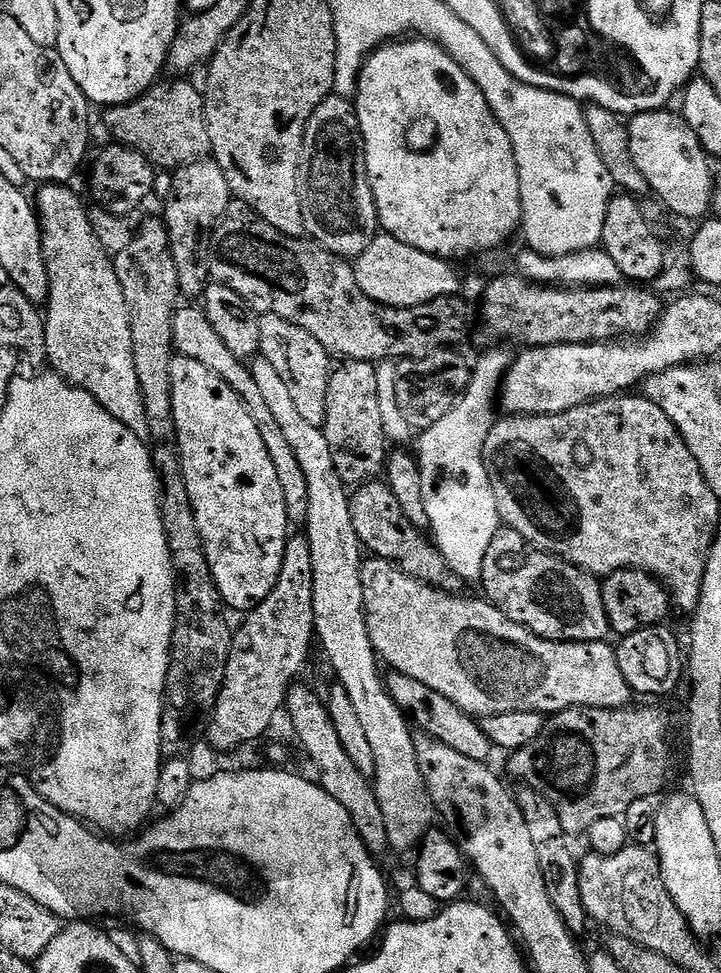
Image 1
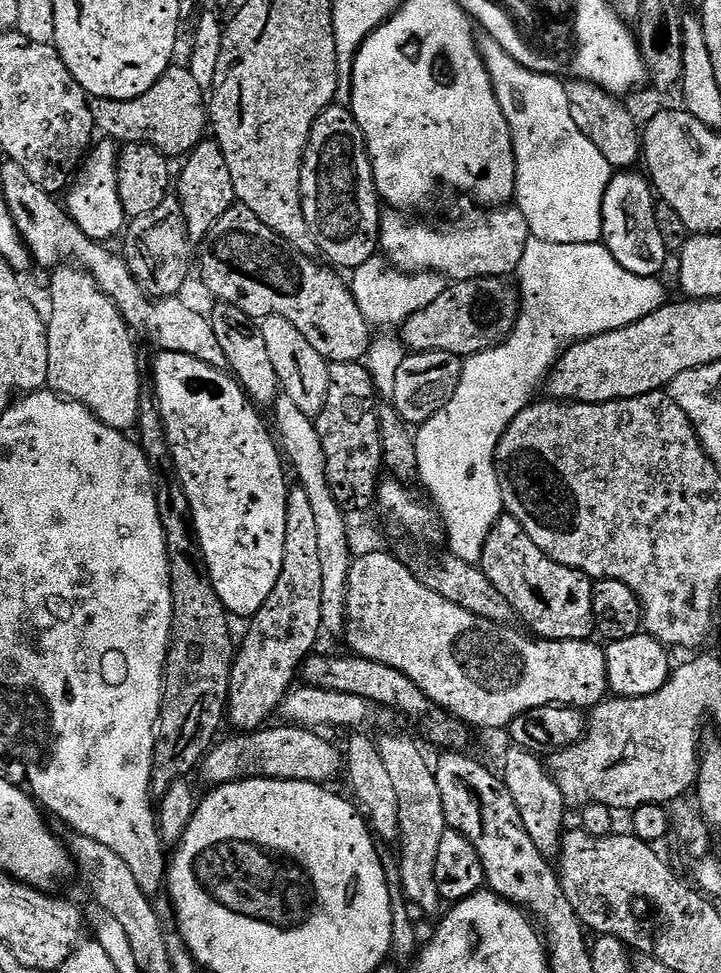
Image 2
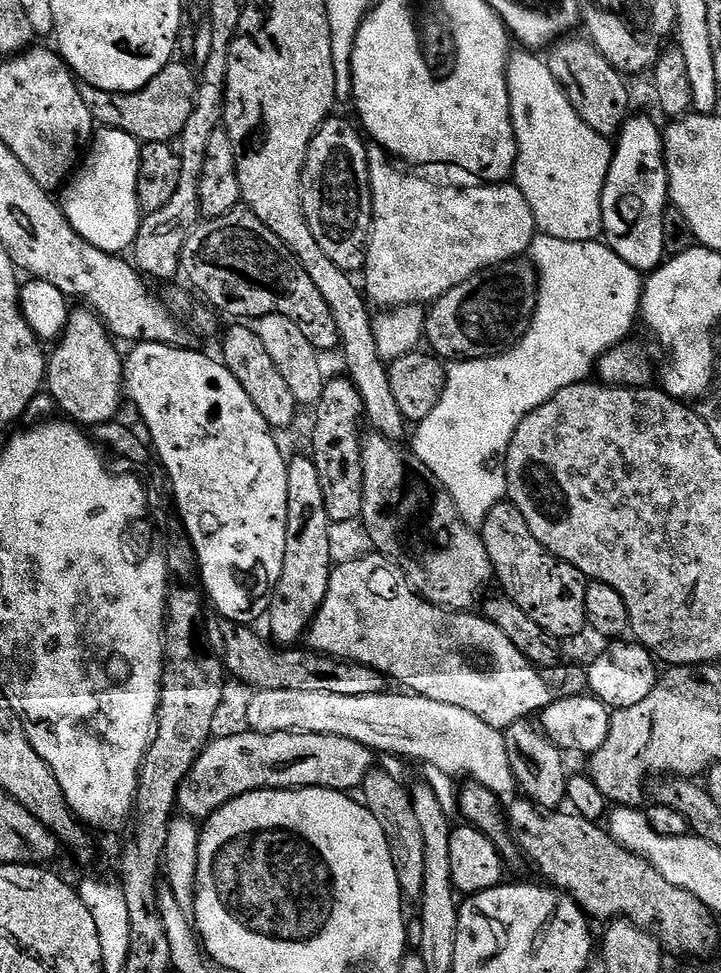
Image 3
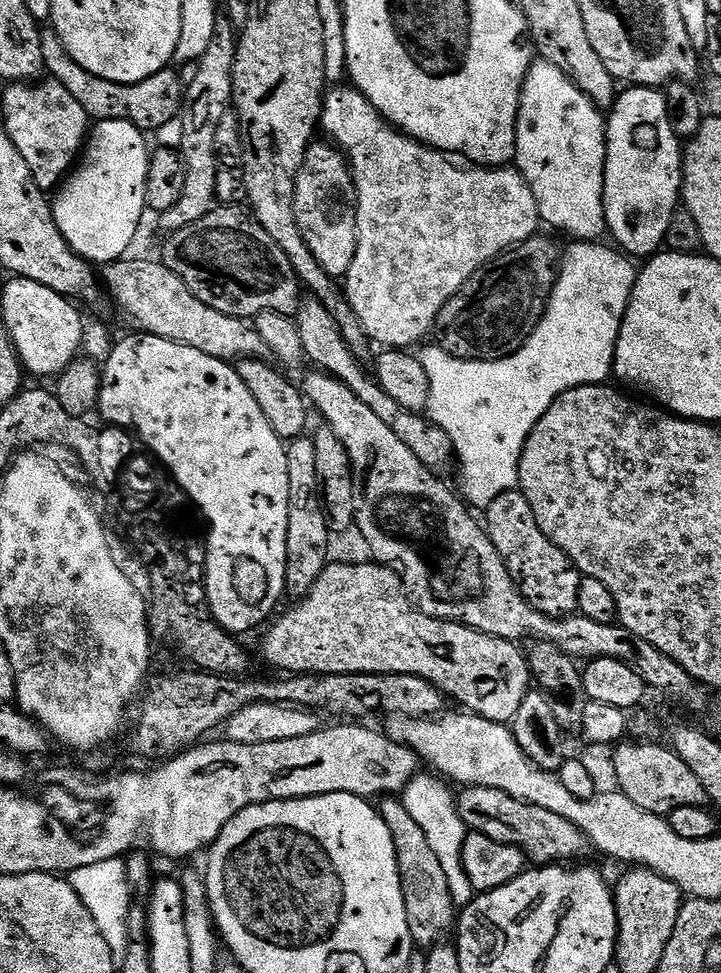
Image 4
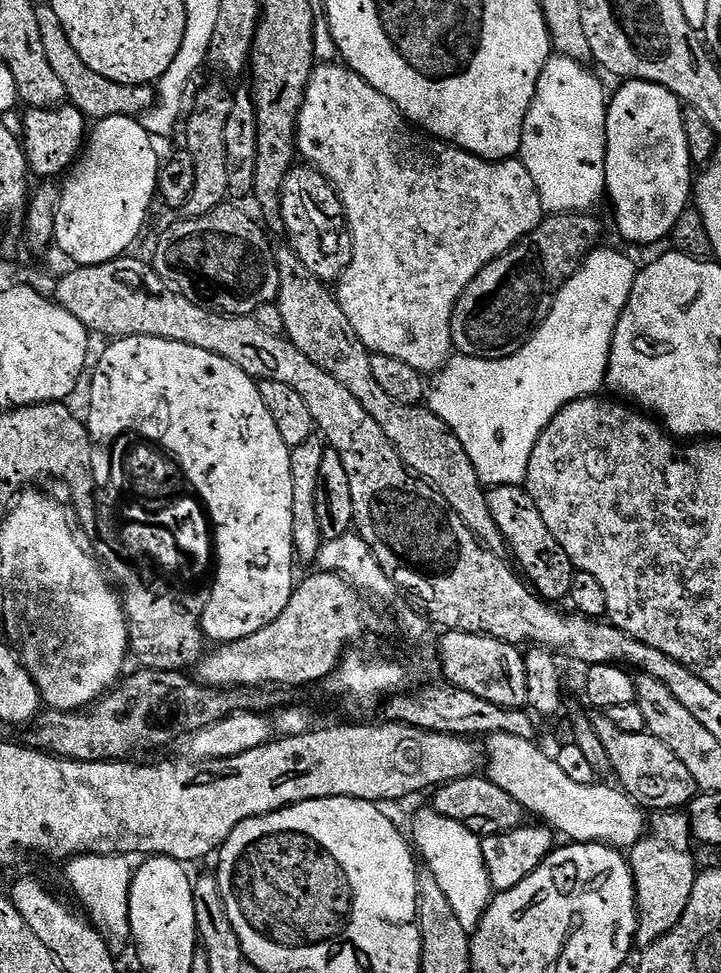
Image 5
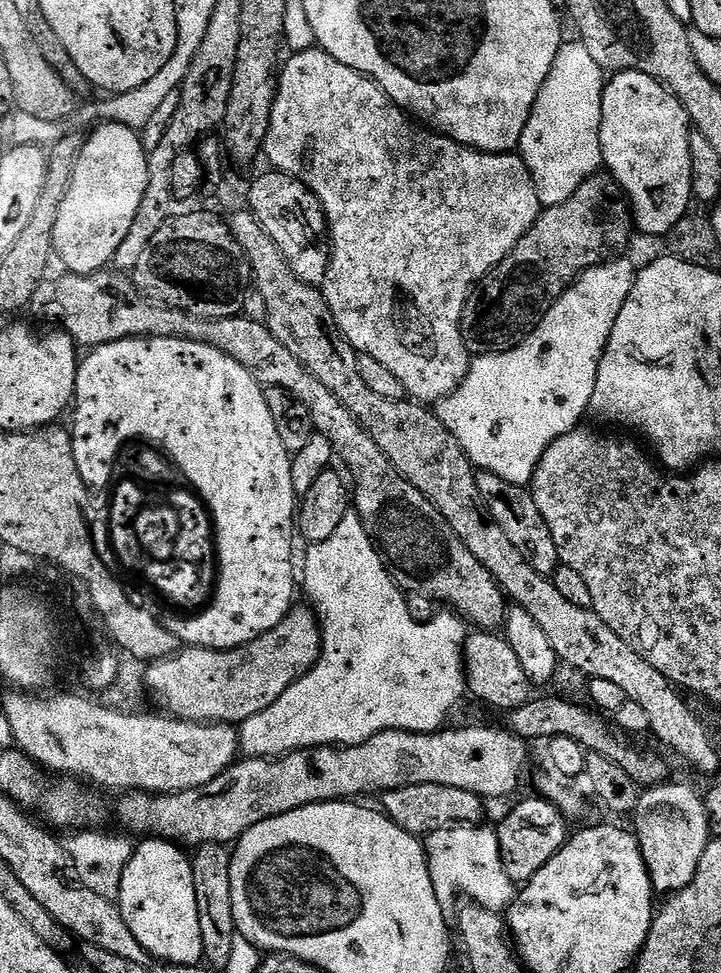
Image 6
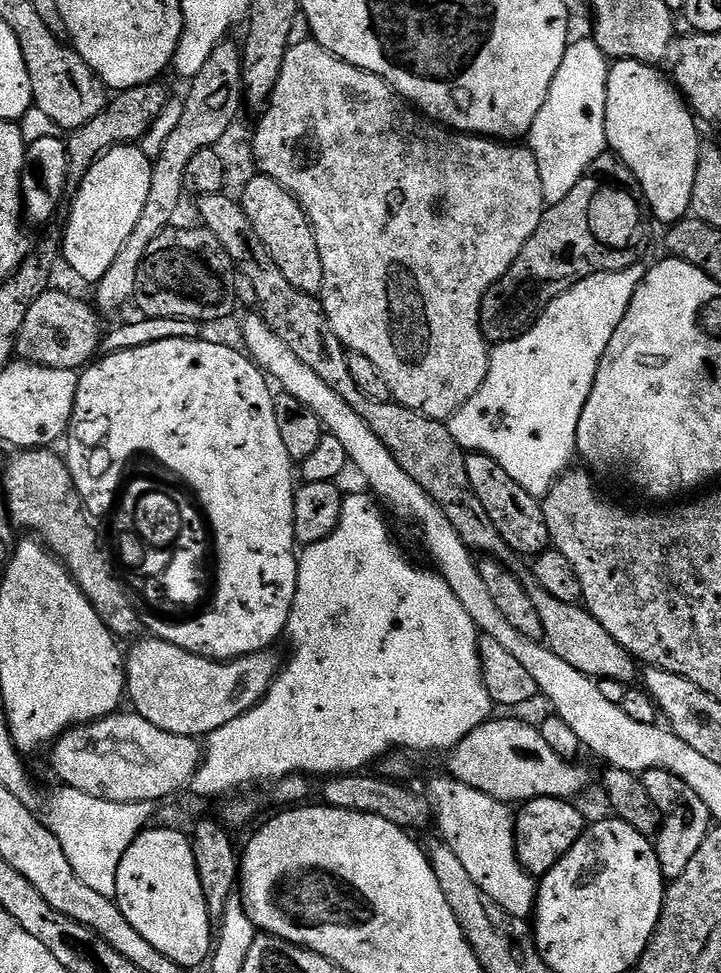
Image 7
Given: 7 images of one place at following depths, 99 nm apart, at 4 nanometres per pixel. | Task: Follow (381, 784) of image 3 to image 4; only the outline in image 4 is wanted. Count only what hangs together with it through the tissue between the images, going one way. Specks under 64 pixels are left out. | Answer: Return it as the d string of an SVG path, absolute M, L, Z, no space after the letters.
M381 799L378 811L386 826L390 826L390 838L394 838L398 872L402 878L402 896L406 902L406 918L410 922L413 945L421 950L434 948L447 937L444 935L451 928L453 931L458 920L458 905L450 894L450 882L446 882L442 862L438 862L438 854L434 854L430 842L426 842L422 826L418 826L418 822L410 818L403 799Z

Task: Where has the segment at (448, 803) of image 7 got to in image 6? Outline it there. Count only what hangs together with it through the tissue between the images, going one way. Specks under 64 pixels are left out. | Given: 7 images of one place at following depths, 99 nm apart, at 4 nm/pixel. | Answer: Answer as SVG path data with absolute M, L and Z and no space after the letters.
M457 826L447 828L435 833L436 844L428 844L426 851L428 854L428 869L430 878L434 882L434 890L438 902L446 909L452 910L457 907L456 892L465 892L469 901L481 904L486 910L503 913L512 905L518 891L517 885L512 883L510 874L506 874L506 866L502 866L502 854L498 846L495 827L489 826Z

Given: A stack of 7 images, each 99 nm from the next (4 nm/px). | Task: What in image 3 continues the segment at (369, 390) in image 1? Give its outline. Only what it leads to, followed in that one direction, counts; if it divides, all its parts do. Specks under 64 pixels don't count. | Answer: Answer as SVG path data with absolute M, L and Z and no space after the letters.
M347 378L329 379L319 400L314 405L316 421L312 424L312 449L310 455L318 466L318 478L322 481L322 494L326 498L326 514L331 523L360 519L362 510L362 431L360 420L365 419L362 394Z

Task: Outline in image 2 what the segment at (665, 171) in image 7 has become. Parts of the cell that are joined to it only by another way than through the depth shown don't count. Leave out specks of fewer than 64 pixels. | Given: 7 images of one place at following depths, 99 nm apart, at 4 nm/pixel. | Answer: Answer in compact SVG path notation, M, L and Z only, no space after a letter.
M620 170L613 175L606 198L602 198L602 244L614 258L618 258L618 266L630 274L659 277L670 254L658 231L658 200L654 189L647 175L640 173L639 176L638 173L636 170Z

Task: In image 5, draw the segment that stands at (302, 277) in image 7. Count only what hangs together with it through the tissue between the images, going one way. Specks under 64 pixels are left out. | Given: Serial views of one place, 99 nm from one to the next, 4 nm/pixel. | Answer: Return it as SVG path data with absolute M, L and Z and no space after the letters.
M296 166L286 174L286 182L280 191L280 216L284 220L287 243L293 252L306 262L306 266L318 279L336 282L352 261L352 235L348 233L348 220L344 217L344 207L340 195L332 188L332 183L311 166Z

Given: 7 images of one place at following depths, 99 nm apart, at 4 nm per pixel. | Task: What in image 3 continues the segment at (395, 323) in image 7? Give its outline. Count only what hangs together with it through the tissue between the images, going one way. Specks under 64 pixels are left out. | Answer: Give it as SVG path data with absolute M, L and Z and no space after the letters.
M369 147L372 228L368 232L368 253L364 255L362 288L367 299L375 307L377 304L377 309L400 308L403 304L424 306L435 302L470 277L523 257L533 247L535 236L538 236L536 219L530 210L530 202L526 202L522 190L515 183L480 182L477 188L439 188L412 172L415 171L401 166L384 149Z

